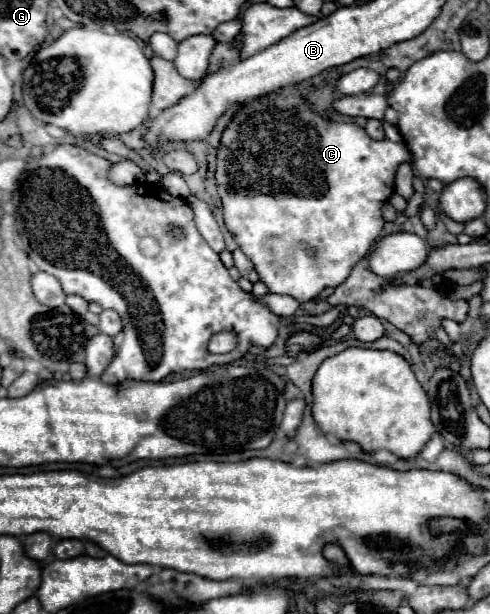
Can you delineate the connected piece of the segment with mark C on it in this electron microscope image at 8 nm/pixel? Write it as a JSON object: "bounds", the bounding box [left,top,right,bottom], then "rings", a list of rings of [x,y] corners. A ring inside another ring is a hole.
{"bounds":[216,88,412,302],"rings":[[[290,88],[288,92],[272,92],[238,110],[222,134],[216,184],[222,198],[226,228],[242,252],[252,260],[260,280],[272,294],[284,294],[296,298],[298,302],[310,302],[320,296],[324,288],[340,286],[348,278],[352,266],[368,256],[374,240],[382,232],[382,204],[392,194],[394,172],[402,162],[412,162],[404,144],[372,140],[364,128],[356,124],[330,122],[316,116],[296,88]],[[256,186],[282,188],[260,192]]]}

